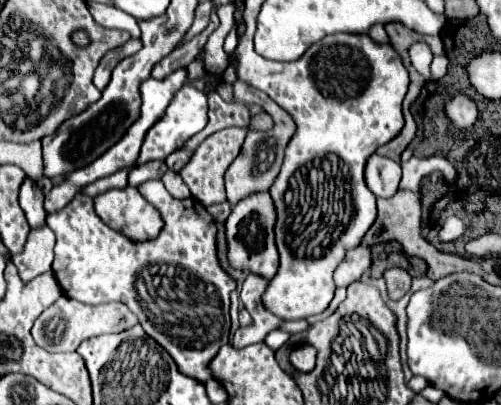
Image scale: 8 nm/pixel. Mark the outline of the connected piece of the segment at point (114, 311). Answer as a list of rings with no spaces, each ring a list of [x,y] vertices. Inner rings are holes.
[[[62,295],[50,309],[46,309],[34,323],[32,335],[38,345],[42,345],[46,351],[76,351],[78,345],[90,337],[104,335],[104,333],[120,333],[132,325],[136,325],[138,319],[120,303],[108,303],[108,305],[84,305],[80,301],[72,301],[70,297]]]

